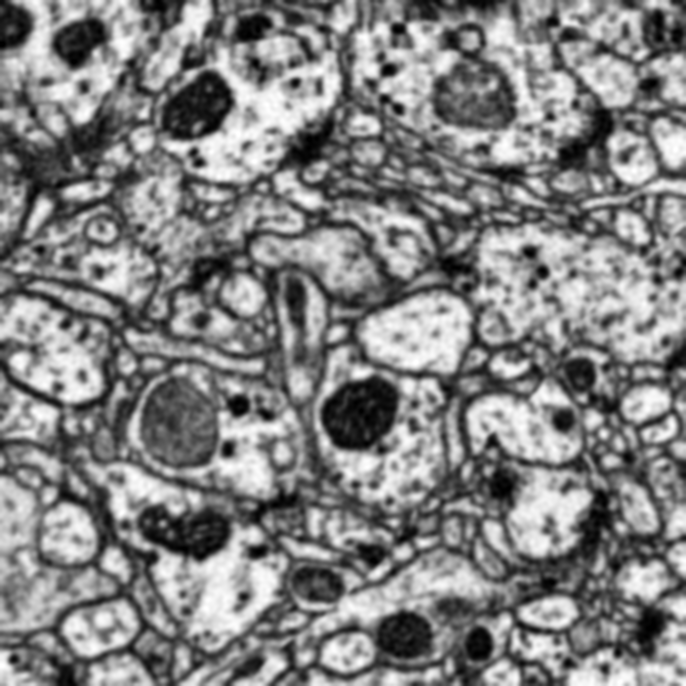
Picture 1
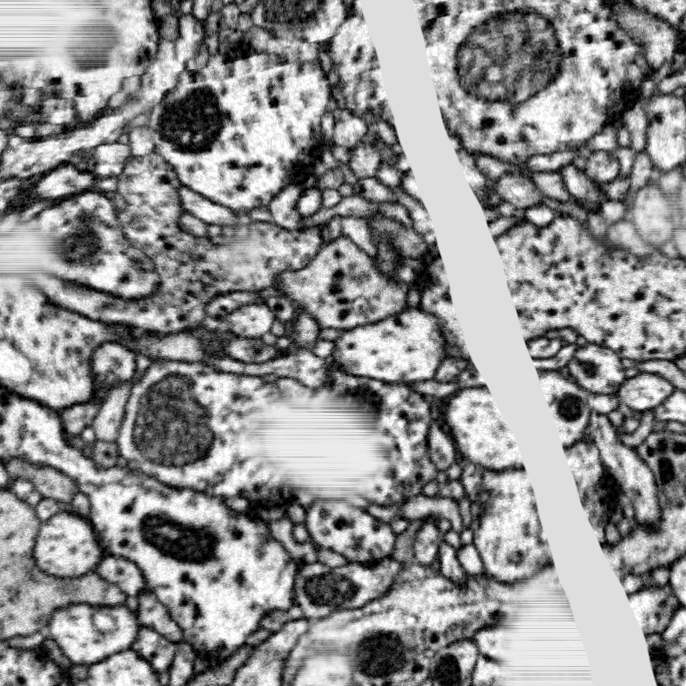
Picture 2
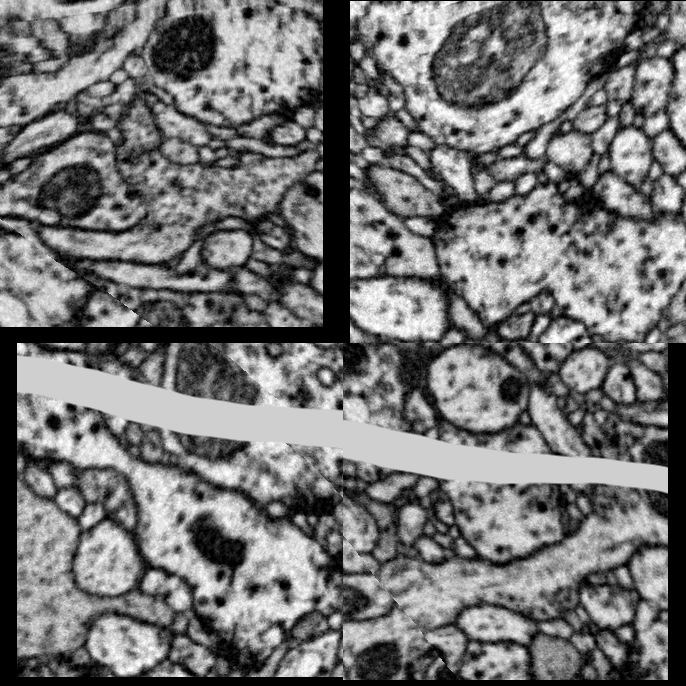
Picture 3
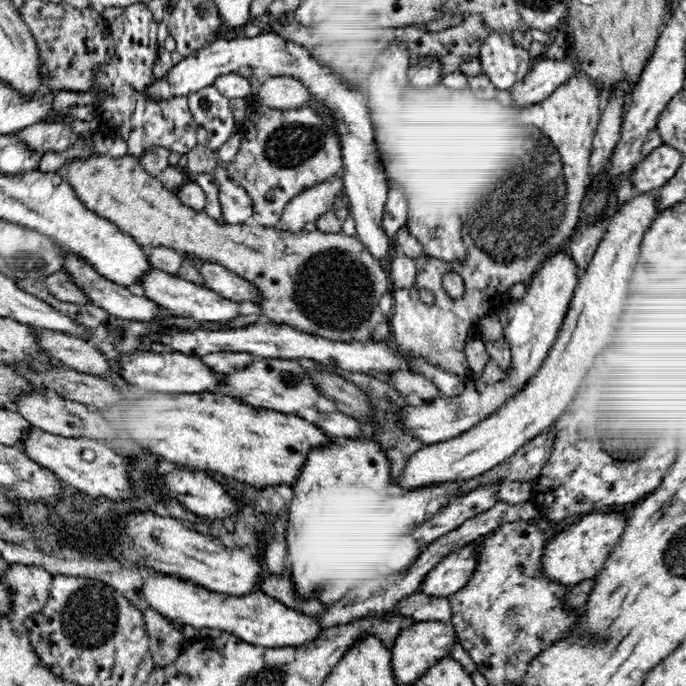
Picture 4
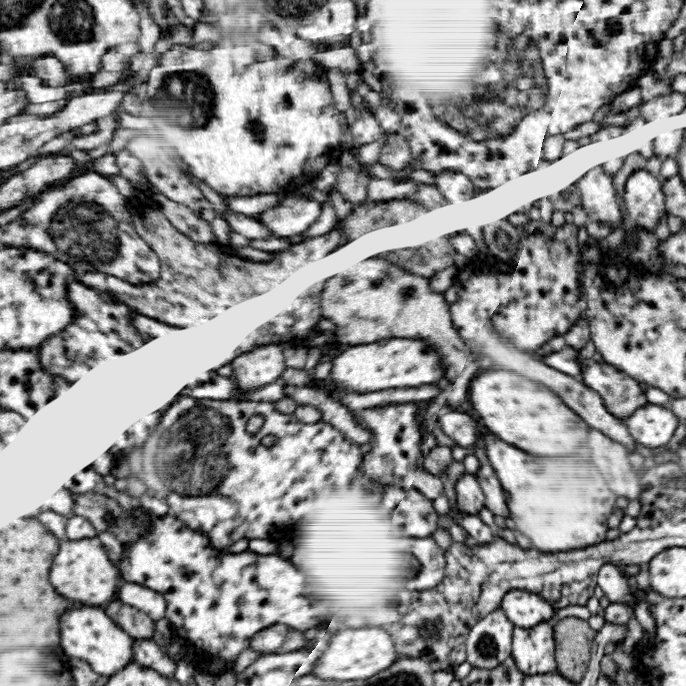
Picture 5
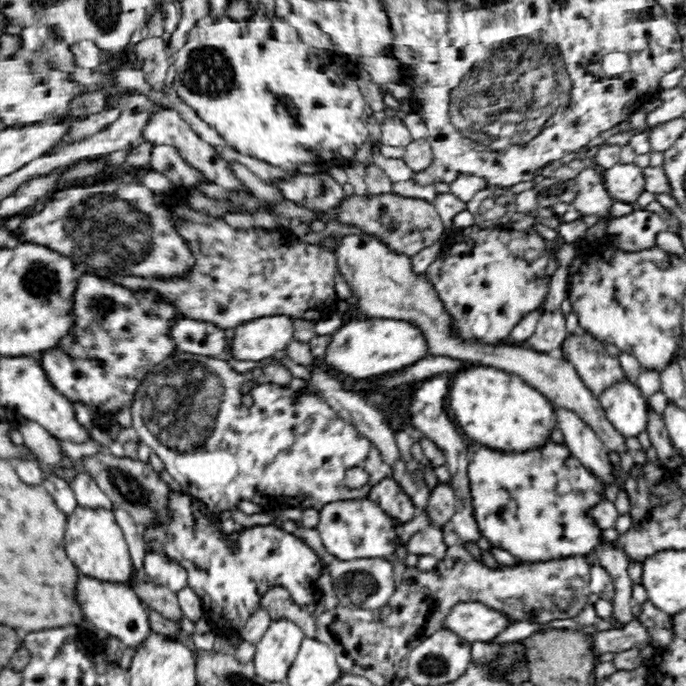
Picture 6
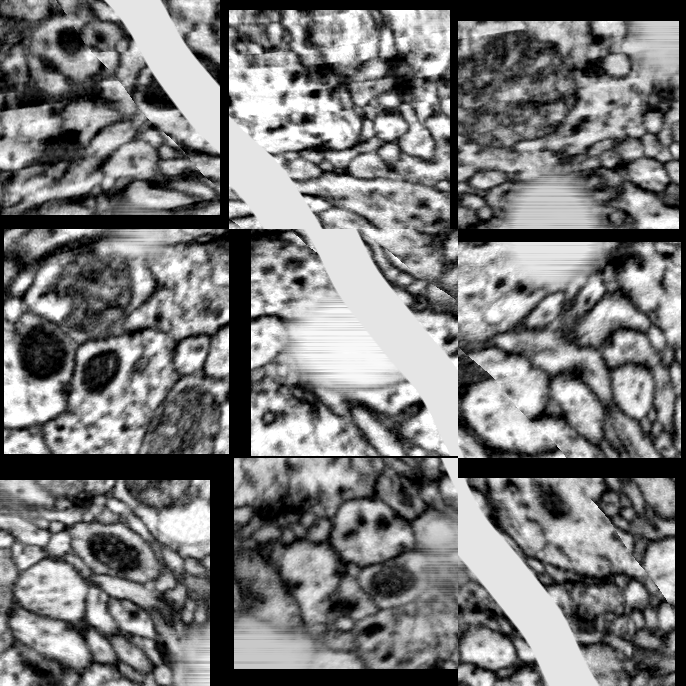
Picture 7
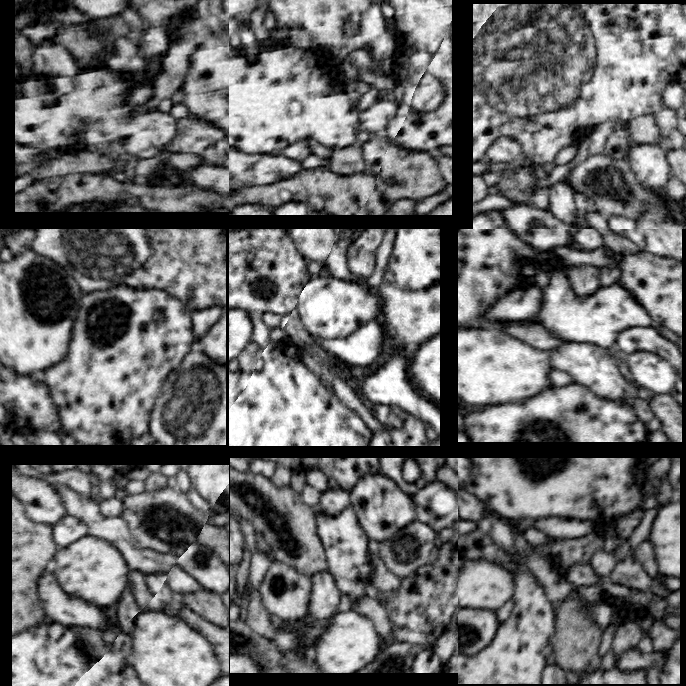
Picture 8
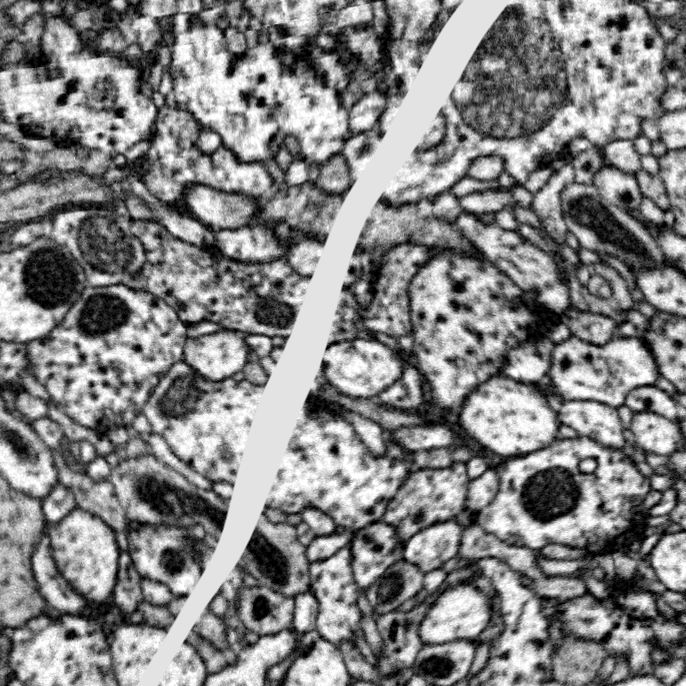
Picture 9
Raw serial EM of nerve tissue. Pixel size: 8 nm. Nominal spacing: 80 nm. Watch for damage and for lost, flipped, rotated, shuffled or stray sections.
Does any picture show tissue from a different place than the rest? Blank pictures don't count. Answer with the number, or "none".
4

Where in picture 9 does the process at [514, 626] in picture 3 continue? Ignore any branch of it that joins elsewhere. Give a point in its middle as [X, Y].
[455, 614]

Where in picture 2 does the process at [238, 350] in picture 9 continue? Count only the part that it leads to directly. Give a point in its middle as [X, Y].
[254, 319]

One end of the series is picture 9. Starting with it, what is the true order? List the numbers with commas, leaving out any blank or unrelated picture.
9, 8, 7, 6, 5, 3, 2, 1

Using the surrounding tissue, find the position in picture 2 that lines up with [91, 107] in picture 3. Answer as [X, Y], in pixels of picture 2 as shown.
[95, 166]

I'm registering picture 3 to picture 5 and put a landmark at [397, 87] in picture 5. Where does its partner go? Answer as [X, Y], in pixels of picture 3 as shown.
[405, 74]

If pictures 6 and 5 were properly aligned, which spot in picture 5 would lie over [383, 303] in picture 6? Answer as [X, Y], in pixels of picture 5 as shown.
[383, 327]

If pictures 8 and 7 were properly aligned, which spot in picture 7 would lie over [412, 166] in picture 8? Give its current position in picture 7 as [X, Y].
[422, 202]

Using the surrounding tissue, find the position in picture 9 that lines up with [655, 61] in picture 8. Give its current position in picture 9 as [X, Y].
[623, 87]

